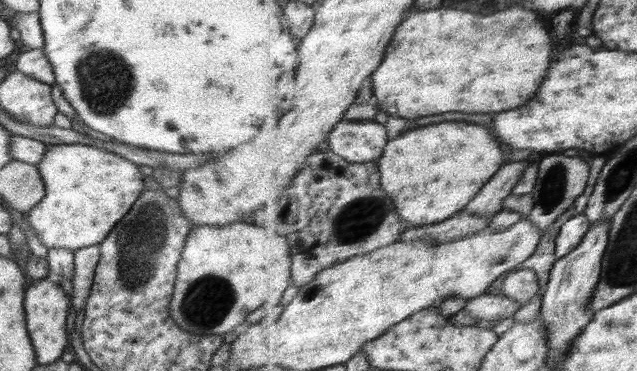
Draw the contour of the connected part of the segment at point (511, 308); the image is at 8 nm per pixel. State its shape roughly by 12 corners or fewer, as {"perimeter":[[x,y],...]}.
{"perimeter":[[505,293],[468,300],[481,324],[514,317],[522,304]]}

